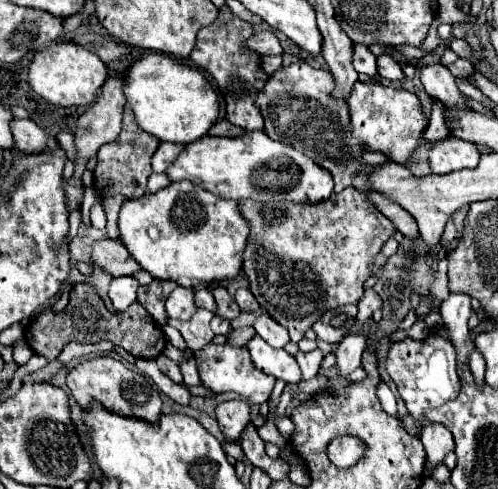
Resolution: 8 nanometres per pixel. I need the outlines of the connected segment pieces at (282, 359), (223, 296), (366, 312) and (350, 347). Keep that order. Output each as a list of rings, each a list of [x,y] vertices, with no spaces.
[[[254,335],[248,341],[246,349],[250,353],[254,367],[260,369],[262,373],[274,375],[276,379],[280,379],[284,383],[300,383],[302,381],[302,373],[300,373],[296,359],[292,355],[288,355],[284,349],[270,347],[258,335]]]
[[[214,287],[210,289],[216,301],[216,315],[224,317],[224,319],[236,319],[240,315],[240,309],[236,307],[236,301],[228,295],[228,291],[224,287]]]
[[[366,289],[364,297],[358,303],[358,323],[366,323],[372,319],[372,311],[382,309],[382,297],[374,289]]]
[[[350,333],[346,335],[340,345],[338,345],[338,351],[336,351],[336,365],[340,367],[342,375],[338,377],[340,381],[344,381],[344,375],[352,373],[356,367],[360,367],[360,359],[362,359],[362,353],[364,353],[364,347],[366,347],[366,333]]]

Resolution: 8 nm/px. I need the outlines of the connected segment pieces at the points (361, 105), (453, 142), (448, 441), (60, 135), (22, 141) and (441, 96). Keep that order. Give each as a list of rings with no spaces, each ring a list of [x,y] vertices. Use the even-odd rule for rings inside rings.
[[[358,81],[348,95],[348,105],[352,117],[352,133],[360,137],[370,151],[382,151],[396,163],[404,163],[412,155],[418,145],[418,135],[426,129],[418,99],[412,97],[412,93],[406,95],[402,89]]]
[[[448,135],[442,141],[436,141],[428,155],[428,165],[432,173],[438,175],[460,171],[460,169],[474,169],[478,161],[480,161],[478,149],[472,143],[460,141],[452,135]]]
[[[440,423],[422,427],[420,441],[422,441],[422,445],[426,449],[426,455],[428,455],[426,473],[430,473],[434,467],[438,467],[442,463],[442,459],[450,451],[454,451],[454,437],[452,437],[452,433]]]
[[[64,129],[56,134],[56,138],[66,151],[67,158],[74,163],[76,159],[76,148],[73,134],[69,130]]]
[[[12,119],[10,129],[14,135],[14,147],[22,153],[40,153],[56,145],[56,139],[48,137],[46,131],[38,127],[32,119]]]
[[[440,63],[416,65],[416,67],[420,67],[420,79],[422,79],[422,85],[428,95],[432,95],[434,99],[442,101],[448,107],[468,109],[464,105],[464,95],[454,85],[454,77],[450,75],[450,71],[446,67],[442,67]]]

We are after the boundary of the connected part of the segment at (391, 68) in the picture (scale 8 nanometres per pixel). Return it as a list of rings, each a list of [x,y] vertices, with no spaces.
[[[380,55],[376,57],[376,65],[378,65],[378,75],[380,77],[386,77],[386,79],[404,79],[404,73],[402,73],[402,67],[388,55]]]

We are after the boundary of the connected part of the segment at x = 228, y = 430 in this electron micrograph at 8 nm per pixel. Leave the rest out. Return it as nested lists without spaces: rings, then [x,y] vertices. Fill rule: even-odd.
[[[246,399],[224,401],[216,407],[216,419],[224,437],[228,441],[236,441],[244,427],[250,423],[250,403]]]

